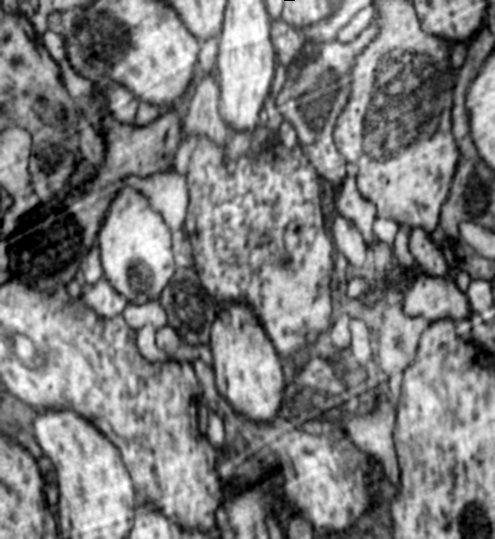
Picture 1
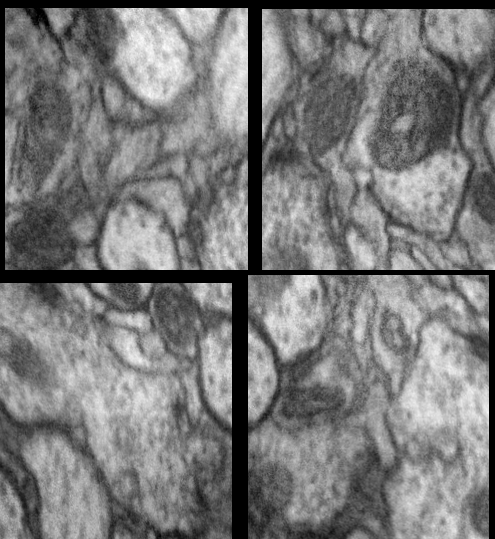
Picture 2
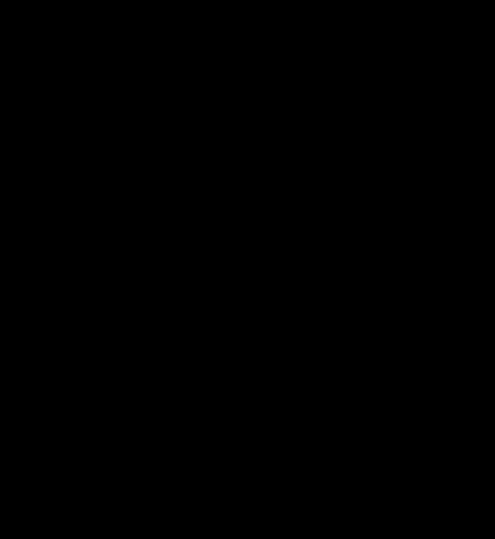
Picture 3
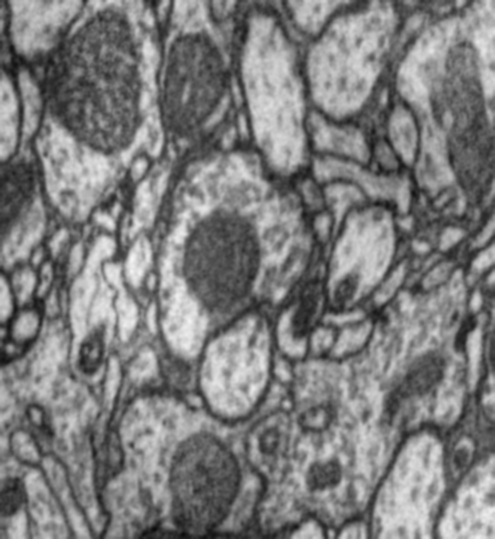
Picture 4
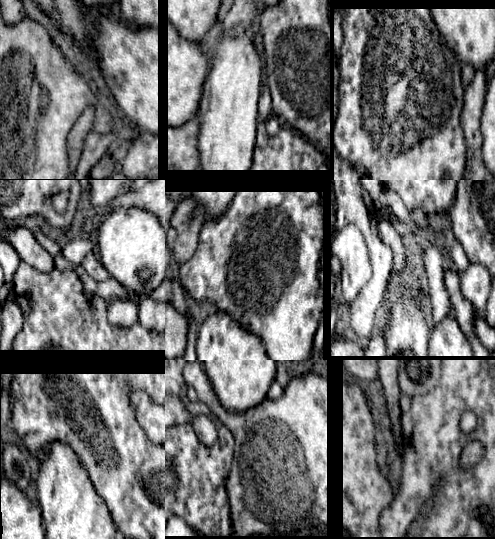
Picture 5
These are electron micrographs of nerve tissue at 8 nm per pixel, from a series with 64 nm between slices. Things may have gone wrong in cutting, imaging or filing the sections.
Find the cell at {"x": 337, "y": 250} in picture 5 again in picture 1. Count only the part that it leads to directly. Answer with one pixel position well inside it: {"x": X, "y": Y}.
{"x": 348, "y": 240}

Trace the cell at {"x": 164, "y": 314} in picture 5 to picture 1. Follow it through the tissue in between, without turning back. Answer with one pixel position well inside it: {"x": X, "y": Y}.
{"x": 167, "y": 338}

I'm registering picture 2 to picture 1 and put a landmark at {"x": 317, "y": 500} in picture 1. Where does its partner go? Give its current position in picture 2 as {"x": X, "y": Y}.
{"x": 292, "y": 500}

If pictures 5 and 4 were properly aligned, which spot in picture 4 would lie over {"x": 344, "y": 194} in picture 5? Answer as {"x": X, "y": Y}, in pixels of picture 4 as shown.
{"x": 151, "y": 207}

